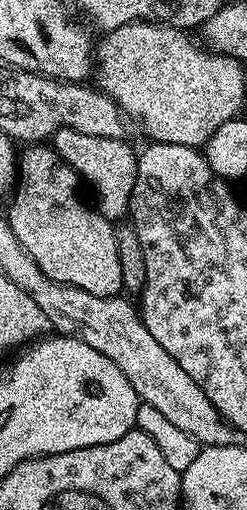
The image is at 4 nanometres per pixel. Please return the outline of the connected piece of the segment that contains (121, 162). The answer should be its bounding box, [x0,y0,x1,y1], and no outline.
[52,128,138,222]

